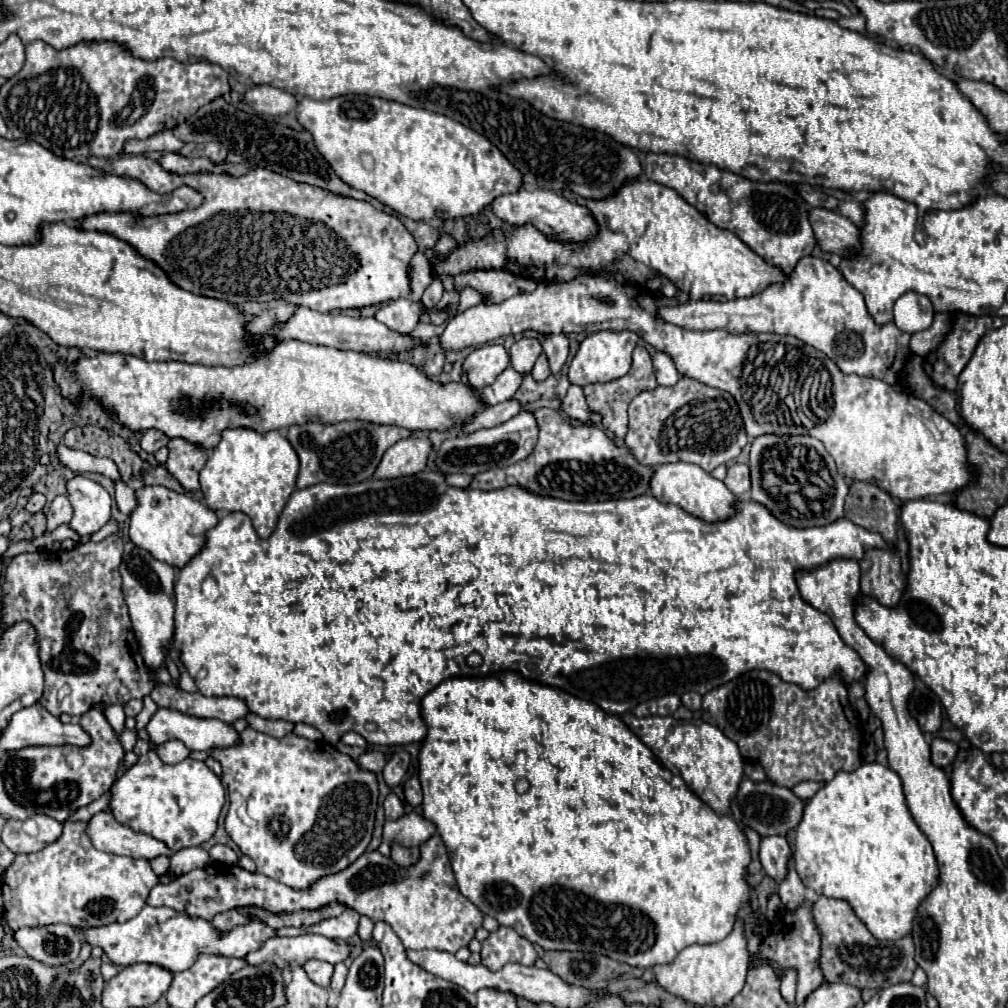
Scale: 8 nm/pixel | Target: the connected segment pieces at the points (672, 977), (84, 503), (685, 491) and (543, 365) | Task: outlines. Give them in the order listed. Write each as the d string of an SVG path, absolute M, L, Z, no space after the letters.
M736 917L734 929L726 939L718 943L710 943L710 945L690 945L682 949L672 963L656 965L652 971L654 971L658 985L668 989L670 993L684 997L686 1001L692 1001L696 1005L722 1007L730 1003L730 999L742 991L744 981L746 981L748 961L750 961L750 953L748 953L744 921Z
M74 475L66 483L66 491L70 505L74 509L74 515L68 525L80 537L96 533L100 527L104 527L110 521L112 499L100 483L84 475Z
M672 463L672 465L660 465L654 471L654 477L650 481L650 489L652 495L660 501L660 503L672 503L682 507L684 511L688 511L690 515L708 521L708 523L716 523L716 521L724 521L728 517L734 515L736 511L736 495L718 479L714 479L710 473L706 473L704 469L700 469L694 463Z
M544 353L536 359L536 363L532 367L532 377L536 381L544 381L546 377L550 377L550 369L548 369L548 361L546 361L546 355Z

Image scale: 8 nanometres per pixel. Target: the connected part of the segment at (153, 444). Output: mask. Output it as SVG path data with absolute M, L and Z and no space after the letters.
M148 429L148 431L144 431L144 437L142 437L142 441L140 441L140 445L142 445L142 449L146 451L146 453L156 453L160 447L164 447L168 443L168 437L164 435L164 433L160 433L158 429Z

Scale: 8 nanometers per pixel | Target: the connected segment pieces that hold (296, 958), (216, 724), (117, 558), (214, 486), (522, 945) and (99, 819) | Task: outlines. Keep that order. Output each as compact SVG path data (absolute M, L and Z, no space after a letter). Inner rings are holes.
M302 935L302 937L272 937L258 949L258 953L248 953L248 965L262 965L264 961L284 967L304 965L310 959L328 961L332 965L344 961L350 955L346 943L336 943L322 935Z
M158 709L146 725L152 743L160 745L170 739L182 741L192 751L210 751L214 747L230 747L236 743L238 733L222 721L200 719L172 709Z
M112 533L100 543L80 543L72 551L38 551L38 553L22 553L16 555L8 569L4 581L4 609L2 609L2 625L10 627L16 621L30 621L38 631L40 645L40 661L46 677L44 685L44 709L54 717L60 713L68 713L74 717L84 715L90 707L100 703L112 705L128 699L142 699L154 687L152 671L144 665L136 637L132 631L132 623L128 617L128 607L122 595L122 577L120 577L120 561L122 561L122 539ZM118 681L118 693L110 695L110 685ZM68 689L68 695L60 699L60 693Z
M226 429L200 471L200 489L210 509L246 513L252 519L256 533L262 539L268 539L296 489L296 477L298 455L280 431L256 433L254 429Z
M500 927L498 931L492 931L488 939L482 941L480 955L482 963L492 971L500 971L506 963L534 965L538 959L534 945L518 935L512 927Z
M108 811L92 815L86 823L86 833L92 845L106 853L126 855L134 859L154 859L158 855L170 855L170 849L162 841L120 825Z

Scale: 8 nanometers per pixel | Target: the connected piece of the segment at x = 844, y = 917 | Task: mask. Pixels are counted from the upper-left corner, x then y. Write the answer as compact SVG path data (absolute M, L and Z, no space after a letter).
M818 895L812 901L812 917L820 929L820 969L828 983L848 983L858 989L884 989L888 985L910 981L916 971L914 943L906 935L898 941L878 941L870 935L866 925L854 915L852 907L842 899L828 899Z

